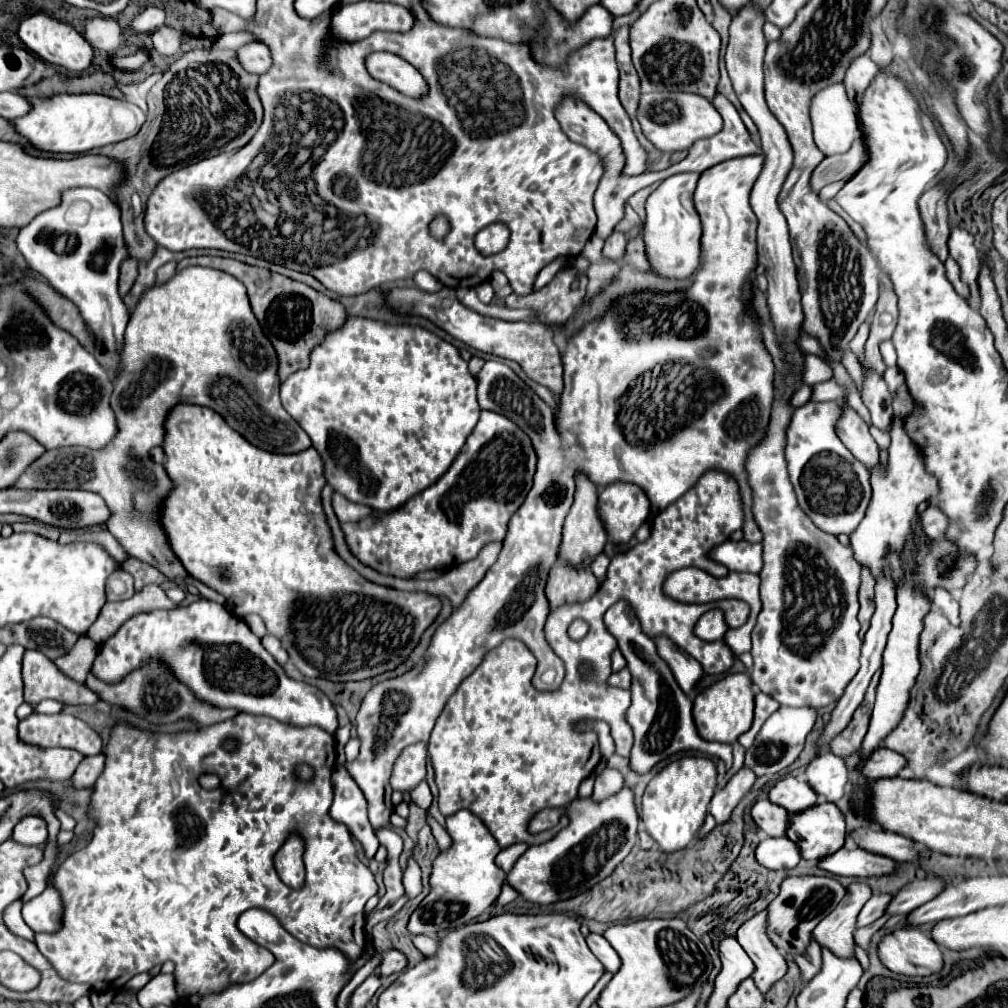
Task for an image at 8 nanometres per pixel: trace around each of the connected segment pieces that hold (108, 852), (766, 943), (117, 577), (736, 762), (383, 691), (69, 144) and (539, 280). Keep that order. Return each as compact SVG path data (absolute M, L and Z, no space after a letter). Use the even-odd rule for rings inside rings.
M238 713L236 717L218 723L218 725L210 725L204 727L200 731L186 731L186 733L178 733L178 735L162 735L162 733L146 733L146 731L138 731L128 727L126 723L118 723L112 731L112 739L106 747L106 769L104 773L98 777L94 793L92 793L92 809L90 815L96 821L94 827L94 837L92 841L82 849L72 853L50 877L50 885L60 893L62 899L62 921L60 921L60 929L54 933L36 933L34 935L34 943L38 947L38 951L52 963L52 967L60 973L60 977L64 977L66 981L72 983L88 983L90 987L98 989L98 991L120 991L124 987L124 983L128 979L132 979L138 973L150 971L154 965L160 965L164 961L172 961L174 963L174 975L176 975L176 993L180 997L184 995L208 995L208 993L216 993L222 991L224 987L228 987L230 983L246 983L256 979L262 971L266 971L272 965L272 953L260 945L256 945L254 941L250 941L246 935L242 935L236 927L236 921L240 917L240 913L244 913L250 907L258 907L264 909L268 913L272 913L280 925L294 935L298 941L308 943L312 947L336 947L342 953L346 953L350 959L356 959L364 947L366 947L366 939L354 939L354 923L358 919L358 925L364 925L364 905L366 901L378 893L378 885L374 881L372 871L356 857L356 847L352 841L350 831L346 829L344 823L338 823L334 819L330 819L328 809L332 803L332 765L336 765L336 741L334 735L326 733L320 727L294 727L294 725L284 725L272 717L258 717L258 715L250 715L250 713ZM224 741L236 741L236 749L224 751ZM298 765L310 765L314 769L312 779L298 779L296 769ZM202 773L214 773L220 777L220 787L206 791L200 787L198 777ZM294 833L302 833L302 841L304 841L304 865L306 865L306 881L302 889L290 889L288 885L284 885L278 879L278 873L274 869L274 855L276 851L284 845L284 841L294 835Z
M768 909L750 917L736 931L738 943L756 965L752 979L756 979L756 985L764 993L786 973L786 961L780 955L778 947L770 941L766 927L768 927Z
M116 571L108 577L106 581L106 599L108 601L130 599L132 595L134 595L134 585L132 585L132 575L128 575L128 571Z
M735 742L733 745L733 764L732 767L727 771L724 779L719 783L718 787L721 789L728 782L728 779L737 773L743 766L745 759L745 749L738 743Z
M748 155L722 161L700 175L694 205L702 219L702 263L696 271L694 285L682 295L684 301L678 315L670 315L670 321L660 321L656 299L628 295L614 303L600 321L586 325L572 337L562 353L564 391L554 413L542 399L534 399L534 391L528 391L526 383L518 383L518 375L508 375L506 365L500 361L486 361L478 373L480 407L512 419L532 439L538 455L534 487L520 511L512 515L496 563L466 595L462 605L434 631L422 659L424 665L376 683L362 701L356 717L358 737L362 741L360 755L356 761L346 763L346 771L364 791L372 825L390 823L388 817L394 805L390 801L392 789L388 779L402 749L418 741L428 743L436 717L448 697L480 665L490 649L498 647L504 639L520 639L538 659L534 687L560 687L564 665L544 639L544 623L548 617L544 587L548 571L558 561L560 531L574 501L576 473L586 475L592 483L602 483L600 487L618 481L638 485L650 501L652 515L656 515L692 489L706 471L724 471L740 487L744 539L762 539L748 509L750 491L744 475L746 451L764 437L770 419L776 373L756 321L758 317L748 313L754 297L752 271L758 265L758 223L748 199L762 165L764 155ZM628 307L632 307L634 313L628 315ZM666 325L670 325L670 331L656 335L656 331ZM682 363L692 363L696 371L702 371L700 415L696 415L696 401L700 403L696 371L686 369L688 365ZM546 667L556 669L550 685L542 681Z
M80 93L34 99L32 109L24 117L12 119L12 127L40 151L80 155L90 149L120 143L124 139L134 137L144 125L144 121L146 115L140 111L140 107L132 103L98 93Z
M558 259L558 261L546 265L546 267L538 273L538 277L536 277L534 285L532 285L532 291L538 291L538 289L542 289L546 283L550 283L550 281L554 279L554 275L560 271L560 267L564 267L564 265L566 265L566 259Z

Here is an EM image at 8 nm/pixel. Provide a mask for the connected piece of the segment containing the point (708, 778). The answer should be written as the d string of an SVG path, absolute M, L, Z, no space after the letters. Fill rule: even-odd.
M696 755L680 757L672 763L668 763L662 771L658 771L652 777L652 781L648 783L644 797L642 797L640 817L646 823L646 831L654 837L654 841L658 843L658 847L662 851L678 851L678 849L688 847L694 841L698 829L704 823L704 817L708 815L708 803L710 803L714 791L716 791L716 765L708 757L696 757Z

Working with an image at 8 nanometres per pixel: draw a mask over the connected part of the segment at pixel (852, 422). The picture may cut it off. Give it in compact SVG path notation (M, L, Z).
M844 407L844 413L838 421L838 437L852 451L852 455L858 461L862 461L868 469L876 467L880 463L878 445L876 445L874 437L870 435L868 425L850 407Z

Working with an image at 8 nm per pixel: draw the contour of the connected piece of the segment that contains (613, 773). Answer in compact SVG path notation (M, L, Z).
M606 765L604 771L600 775L596 775L592 797L602 799L602 797L608 797L608 795L614 795L622 785L624 785L622 773L618 769L612 769L612 767Z

